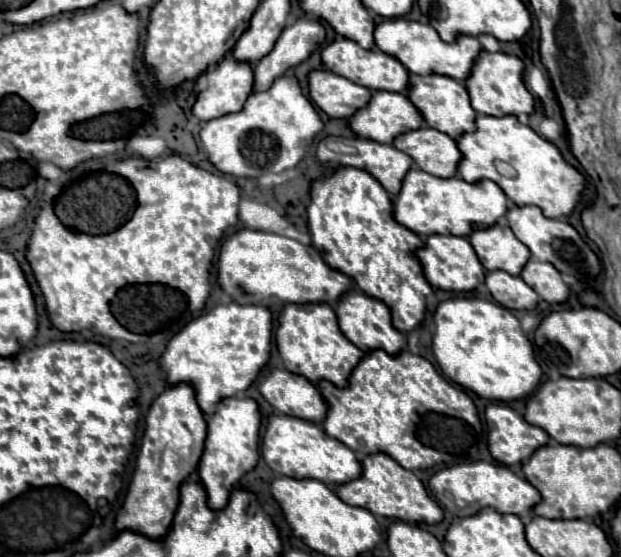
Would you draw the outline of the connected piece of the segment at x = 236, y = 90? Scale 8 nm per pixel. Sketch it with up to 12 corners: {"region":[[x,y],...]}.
{"region":[[233,57],[207,71],[193,113],[201,121],[239,111],[253,69]]}

